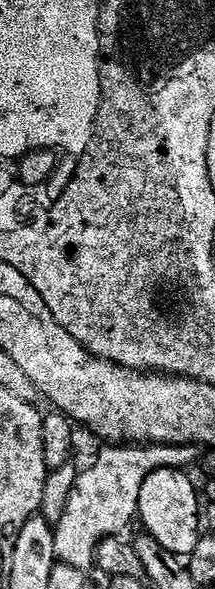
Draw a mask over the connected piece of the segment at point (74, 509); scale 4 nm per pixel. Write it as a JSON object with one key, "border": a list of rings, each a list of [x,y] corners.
{"border":[[[175,443],[147,445],[108,445],[91,464],[85,466],[70,493],[66,513],[54,525],[56,528],[56,558],[60,563],[87,572],[96,562],[96,548],[103,539],[124,533],[137,518],[139,494],[148,474],[163,467],[183,468],[184,455]]]}

